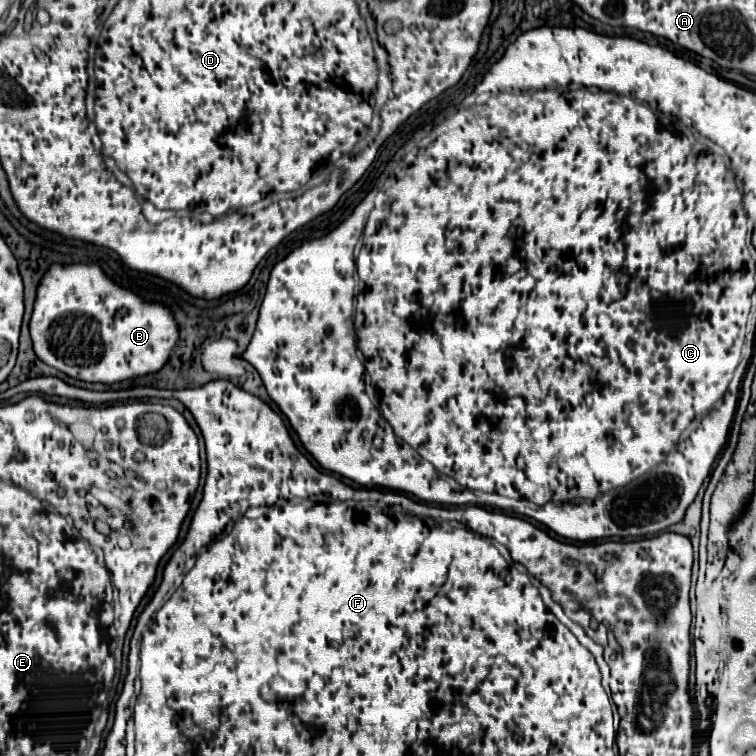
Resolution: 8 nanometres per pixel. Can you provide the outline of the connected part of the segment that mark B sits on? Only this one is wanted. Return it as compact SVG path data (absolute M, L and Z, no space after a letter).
M54 264L38 286L34 312L30 320L30 336L32 336L34 352L44 364L84 382L114 384L126 378L136 378L148 372L158 372L166 364L178 340L178 326L172 314L162 304L144 302L130 290L110 280L96 264L92 266Z

